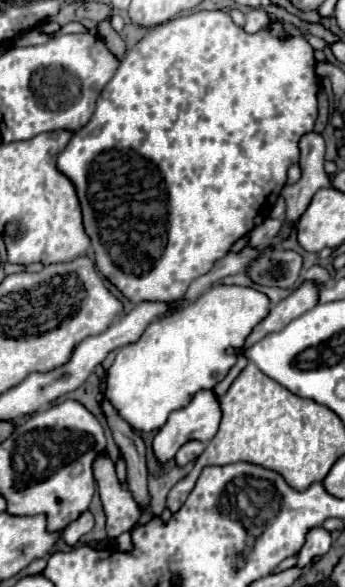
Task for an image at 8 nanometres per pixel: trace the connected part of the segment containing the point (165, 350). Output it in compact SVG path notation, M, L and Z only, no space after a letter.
M215 285L205 291L197 301L189 303L187 307L163 317L161 321L151 323L143 337L117 351L113 365L107 369L107 389L105 397L121 413L121 419L127 421L137 431L159 431L169 415L181 407L185 407L193 395L201 389L213 389L235 365L237 357L229 353L231 347L243 347L245 337L253 331L253 327L263 321L269 313L271 301L265 293L253 287L241 285Z

